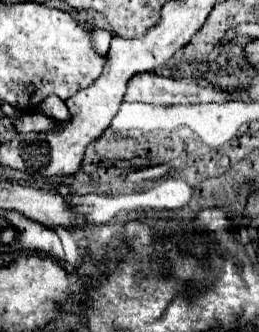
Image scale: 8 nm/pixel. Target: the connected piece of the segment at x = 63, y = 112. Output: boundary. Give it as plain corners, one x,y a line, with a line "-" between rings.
56,95
47,97
36,109
35,113
42,113
56,121
68,121
68,108
65,102

